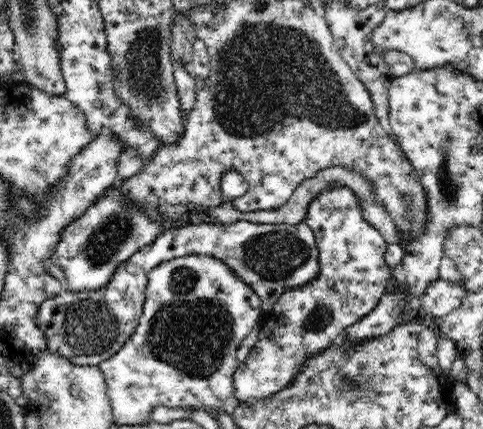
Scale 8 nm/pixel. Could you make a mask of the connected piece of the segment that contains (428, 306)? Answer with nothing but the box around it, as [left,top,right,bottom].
[421,278,465,320]

